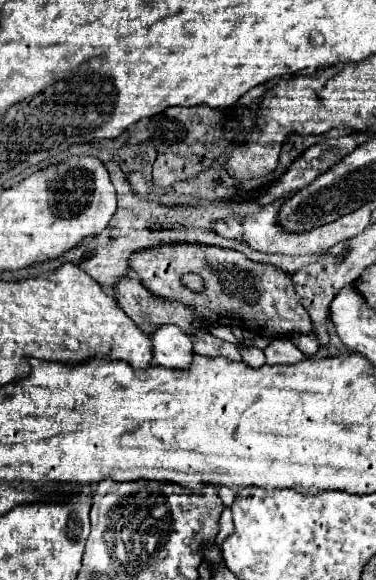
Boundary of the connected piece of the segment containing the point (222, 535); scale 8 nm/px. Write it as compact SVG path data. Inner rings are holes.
M223 510L223 514L221 514L221 532L217 534L217 538L219 540L225 540L233 530L233 524L231 524L231 512L229 510Z

